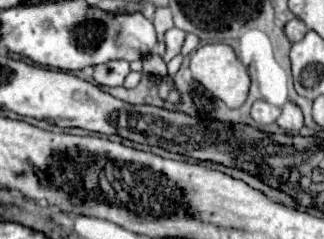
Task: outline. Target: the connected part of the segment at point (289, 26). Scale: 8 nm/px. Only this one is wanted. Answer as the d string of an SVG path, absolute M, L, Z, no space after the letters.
M292 19L292 21L286 23L284 33L286 33L286 37L288 37L292 43L296 43L296 41L300 41L300 39L308 33L308 27L306 27L300 19Z

